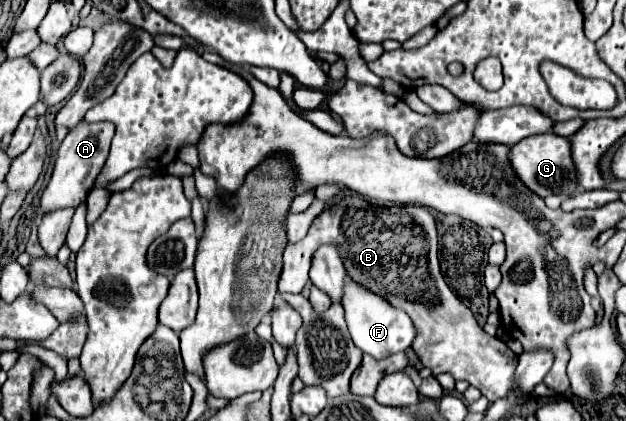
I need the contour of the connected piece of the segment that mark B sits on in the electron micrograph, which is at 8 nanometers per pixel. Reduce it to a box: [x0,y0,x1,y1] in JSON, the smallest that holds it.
[278,195,518,403]

